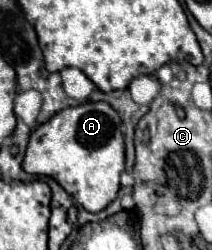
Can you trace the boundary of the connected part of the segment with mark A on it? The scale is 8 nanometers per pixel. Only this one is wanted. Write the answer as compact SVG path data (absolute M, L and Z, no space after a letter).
M85 102L73 108L65 108L63 112L57 112L51 120L43 122L31 132L21 166L29 174L55 178L61 184L61 188L75 200L75 204L83 206L87 212L99 212L117 198L119 176L125 170L125 144L119 128L121 118L107 102Z

